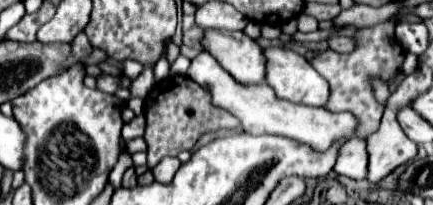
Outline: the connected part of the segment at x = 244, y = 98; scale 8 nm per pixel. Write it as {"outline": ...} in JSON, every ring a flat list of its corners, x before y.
{"outline":[[201,51,191,61,187,75,211,93,211,103,215,107,235,115,241,121,243,129,251,135,283,135,311,145,313,149,325,151,327,147,331,147,331,141,337,141,339,137,351,137,355,131,355,117,351,117,351,113,331,113,323,107,307,107,283,101,269,85,241,85,225,69,221,69,207,51]]}

